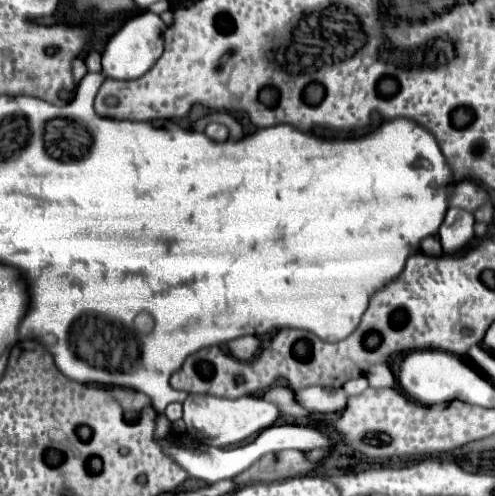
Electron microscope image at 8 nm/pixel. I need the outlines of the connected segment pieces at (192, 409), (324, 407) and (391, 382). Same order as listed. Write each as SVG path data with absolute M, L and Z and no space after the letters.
M188 395L183 402L182 420L187 432L194 439L200 439L206 445L214 447L232 447L248 441L262 429L276 423L280 417L280 409L276 403L264 401L262 397L238 397L238 399L226 399L226 397L214 397L214 395Z
M310 385L294 391L294 401L308 413L336 413L346 407L348 395L344 393L344 389Z
M374 365L368 369L366 373L366 379L368 379L368 385L372 389L390 389L396 385L396 379L392 375L392 371L388 369L388 365Z

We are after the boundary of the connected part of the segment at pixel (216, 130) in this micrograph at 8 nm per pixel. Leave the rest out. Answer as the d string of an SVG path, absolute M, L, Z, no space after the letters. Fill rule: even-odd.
M210 123L204 133L206 133L210 139L214 139L214 141L226 141L226 139L228 139L228 127L224 127L224 125L220 125L220 123Z

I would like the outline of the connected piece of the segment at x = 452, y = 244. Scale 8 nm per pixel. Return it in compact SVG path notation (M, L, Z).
M450 207L438 235L444 253L456 253L464 249L474 239L474 215L464 209Z

